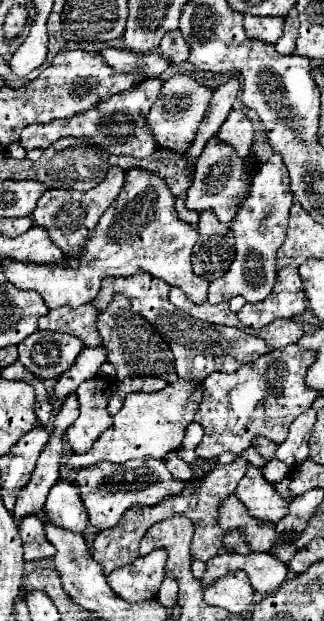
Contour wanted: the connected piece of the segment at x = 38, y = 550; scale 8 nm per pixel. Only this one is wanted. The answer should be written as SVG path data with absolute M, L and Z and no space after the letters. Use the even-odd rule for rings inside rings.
M26 514L20 522L20 534L24 544L24 558L30 560L42 560L54 556L54 546L44 536L42 520L36 514Z

